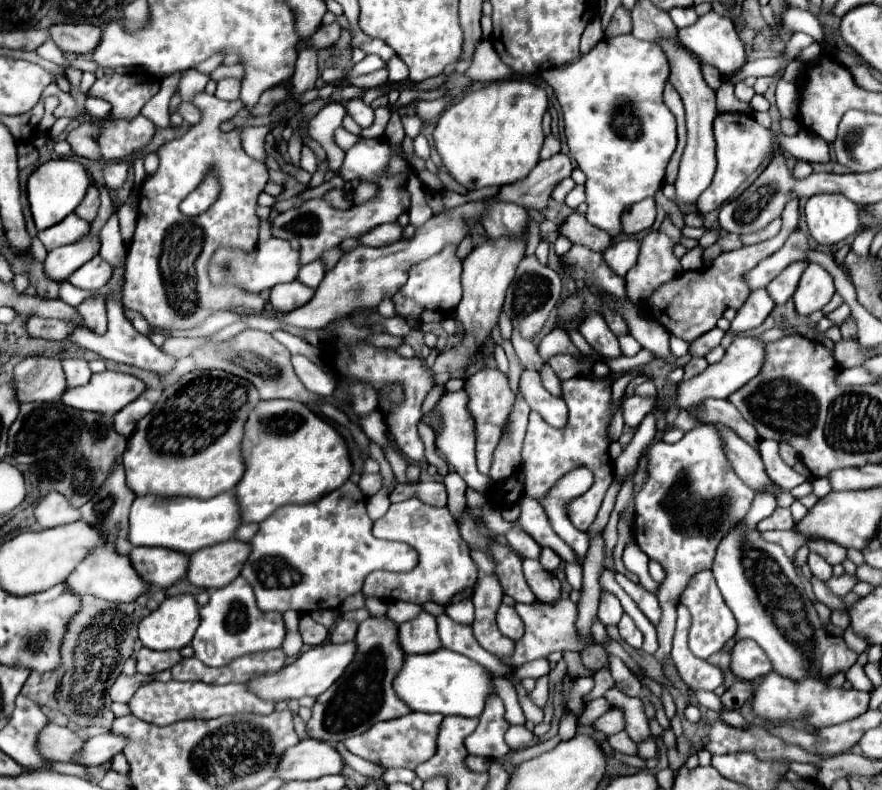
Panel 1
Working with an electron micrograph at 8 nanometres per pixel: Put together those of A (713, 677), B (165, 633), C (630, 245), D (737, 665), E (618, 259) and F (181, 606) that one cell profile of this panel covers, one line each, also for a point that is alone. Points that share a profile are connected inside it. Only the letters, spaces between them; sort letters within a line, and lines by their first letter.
A
B F
C E
D

